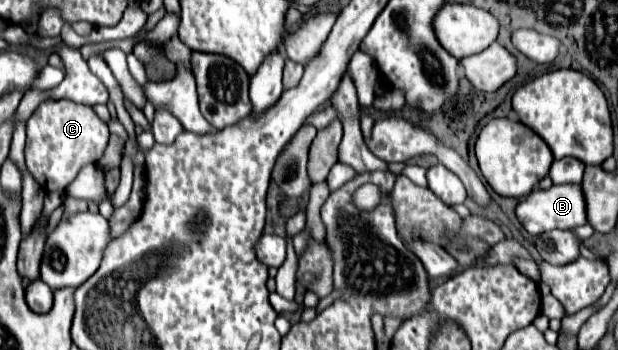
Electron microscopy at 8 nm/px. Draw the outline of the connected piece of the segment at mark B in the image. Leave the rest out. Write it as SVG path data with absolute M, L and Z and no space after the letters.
M563 184L563 186L551 186L549 190L533 190L523 202L517 204L515 214L517 214L517 220L523 224L523 228L531 236L539 236L555 228L573 230L577 226L587 224L585 198L583 198L583 190L579 184Z

